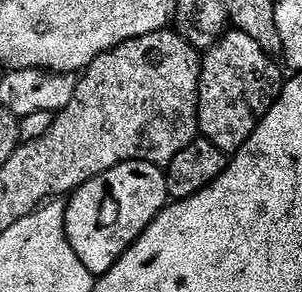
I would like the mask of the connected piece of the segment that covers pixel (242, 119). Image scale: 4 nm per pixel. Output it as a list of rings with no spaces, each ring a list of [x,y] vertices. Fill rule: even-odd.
[[[236,29],[226,31],[225,36],[201,57],[197,98],[200,138],[223,152],[236,153],[245,144],[245,139],[255,133],[257,123],[263,121],[273,102],[281,96],[283,78],[280,66],[282,64],[274,56],[263,53],[247,33]]]

